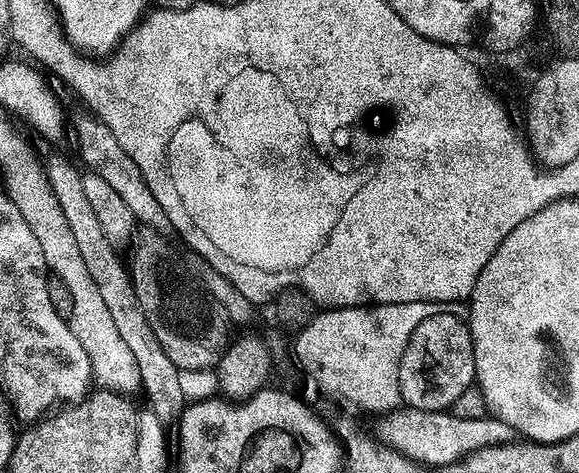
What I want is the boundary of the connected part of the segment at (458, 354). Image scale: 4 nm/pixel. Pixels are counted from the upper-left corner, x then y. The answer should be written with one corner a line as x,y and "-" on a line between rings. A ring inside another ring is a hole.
448,311
431,315
415,327
397,372
401,401
408,408
436,413
448,410
449,405
474,384
476,376
473,340
468,324

